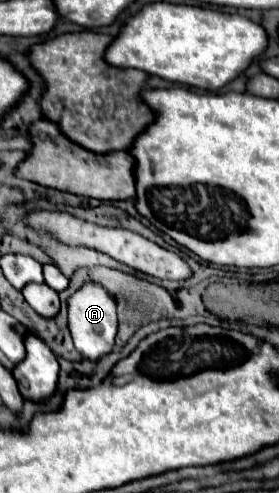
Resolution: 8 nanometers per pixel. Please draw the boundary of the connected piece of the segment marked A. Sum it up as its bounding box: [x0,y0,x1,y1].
[67,282,117,360]

